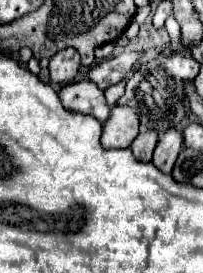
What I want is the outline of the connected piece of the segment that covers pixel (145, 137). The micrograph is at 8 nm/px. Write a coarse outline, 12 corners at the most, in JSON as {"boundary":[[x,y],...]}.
{"boundary":[[140,132],[130,146],[134,158],[150,162],[156,132]]}

